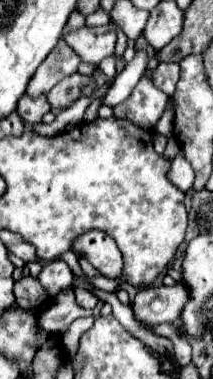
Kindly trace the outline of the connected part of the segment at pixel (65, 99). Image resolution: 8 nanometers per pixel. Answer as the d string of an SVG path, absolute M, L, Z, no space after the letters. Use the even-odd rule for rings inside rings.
M73 73L71 77L65 77L61 83L57 83L49 95L47 101L51 109L65 109L71 103L75 103L81 97L91 97L95 91L95 83L91 77L81 77L79 73Z

